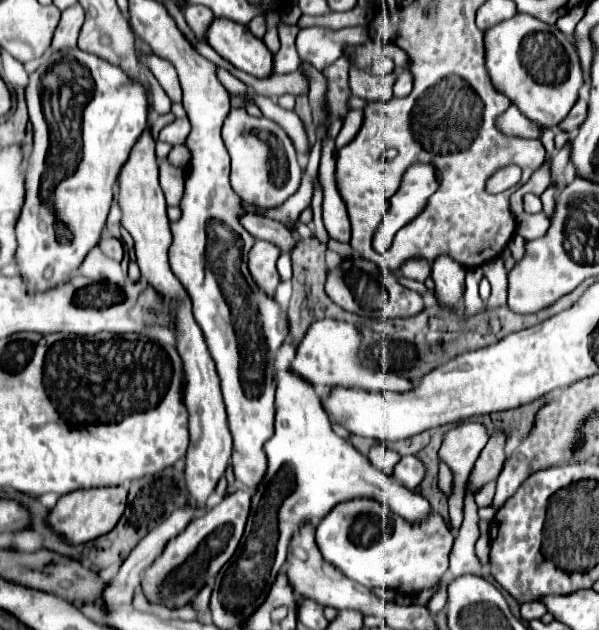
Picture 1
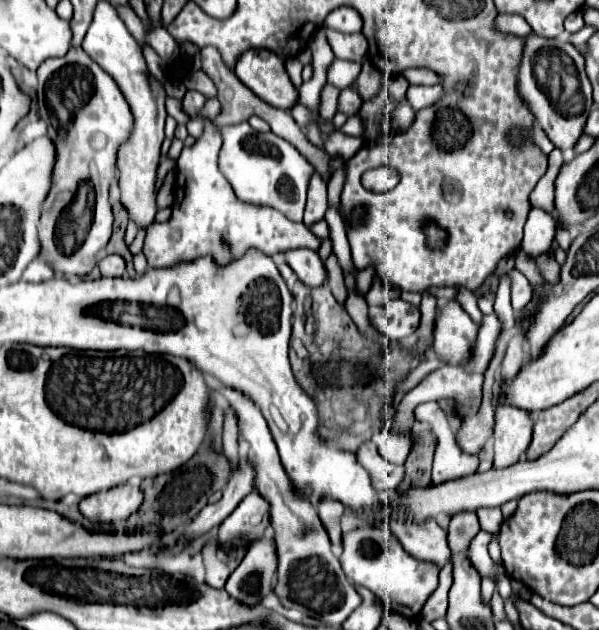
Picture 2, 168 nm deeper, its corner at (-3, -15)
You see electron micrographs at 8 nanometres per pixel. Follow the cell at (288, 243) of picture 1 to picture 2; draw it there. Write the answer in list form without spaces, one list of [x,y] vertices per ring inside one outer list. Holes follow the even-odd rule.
[[[295,248],[283,252],[285,262],[291,266],[291,270],[299,276],[299,280],[307,286],[321,286],[325,282],[325,268],[315,250],[307,248]]]

